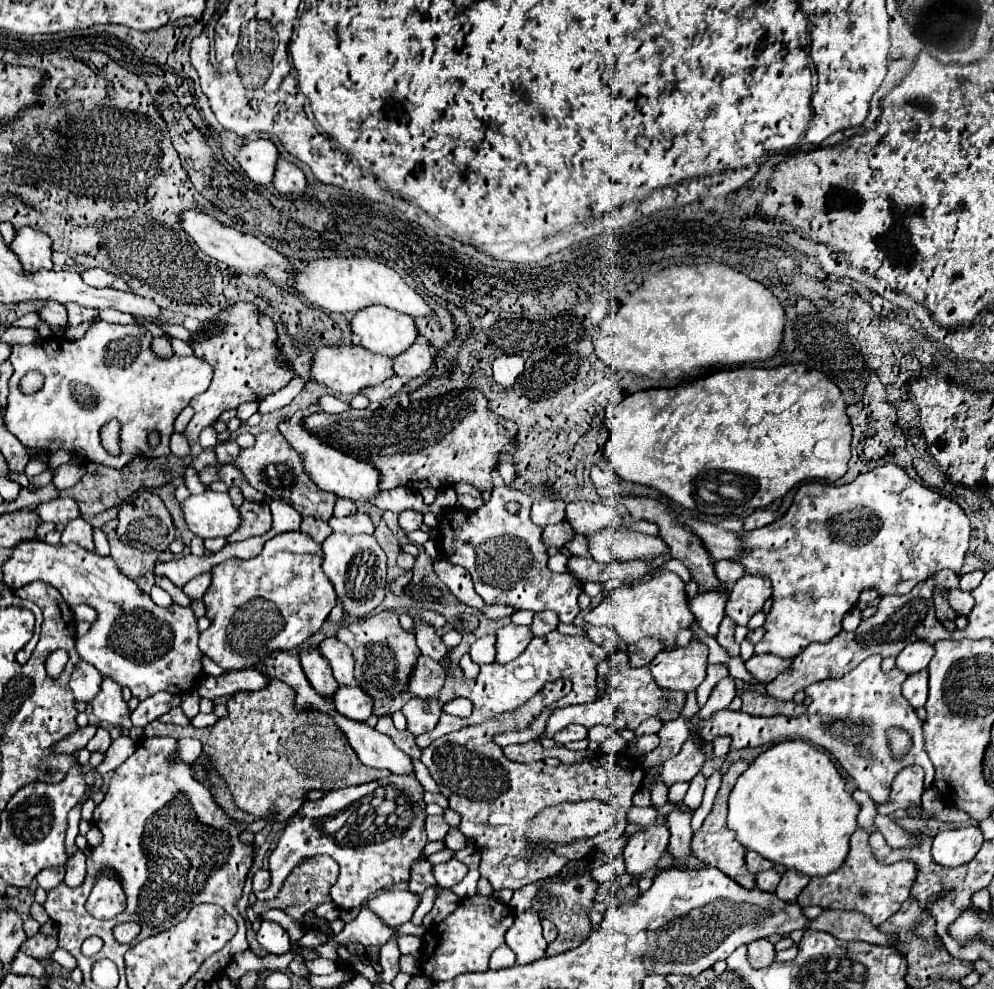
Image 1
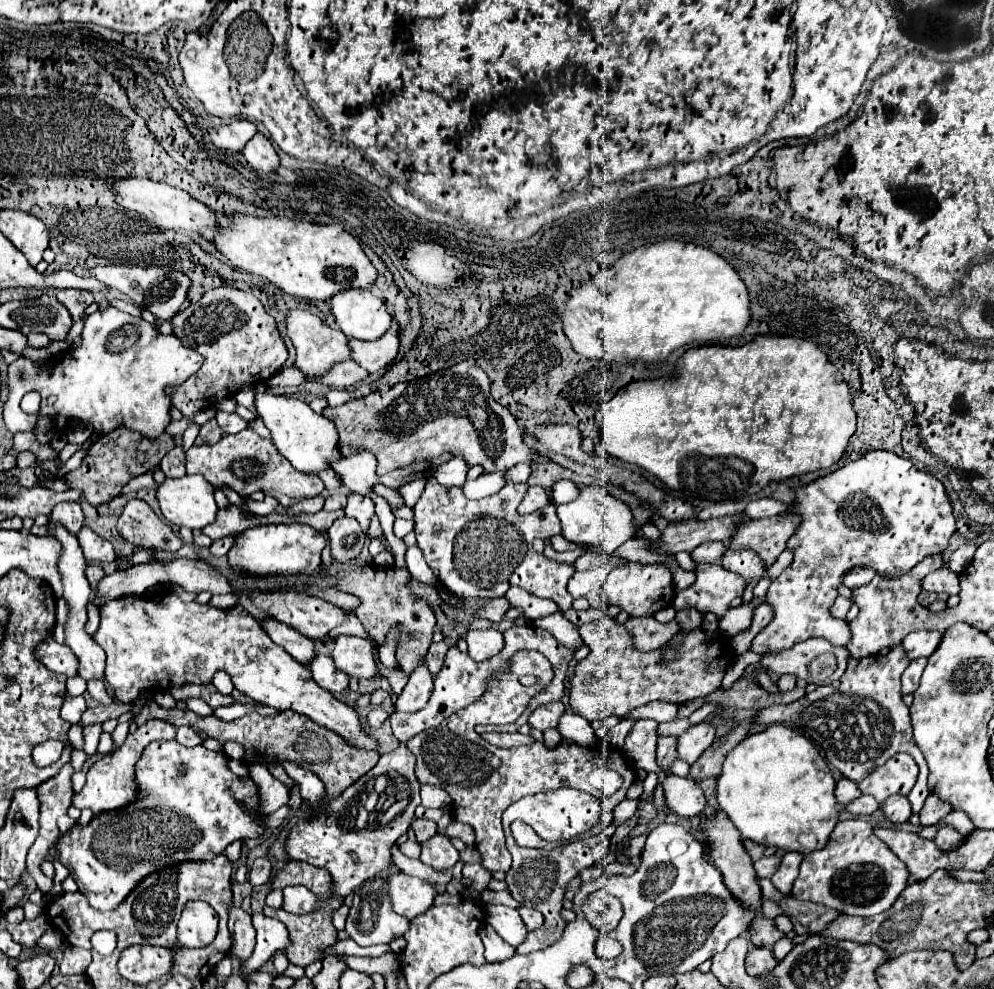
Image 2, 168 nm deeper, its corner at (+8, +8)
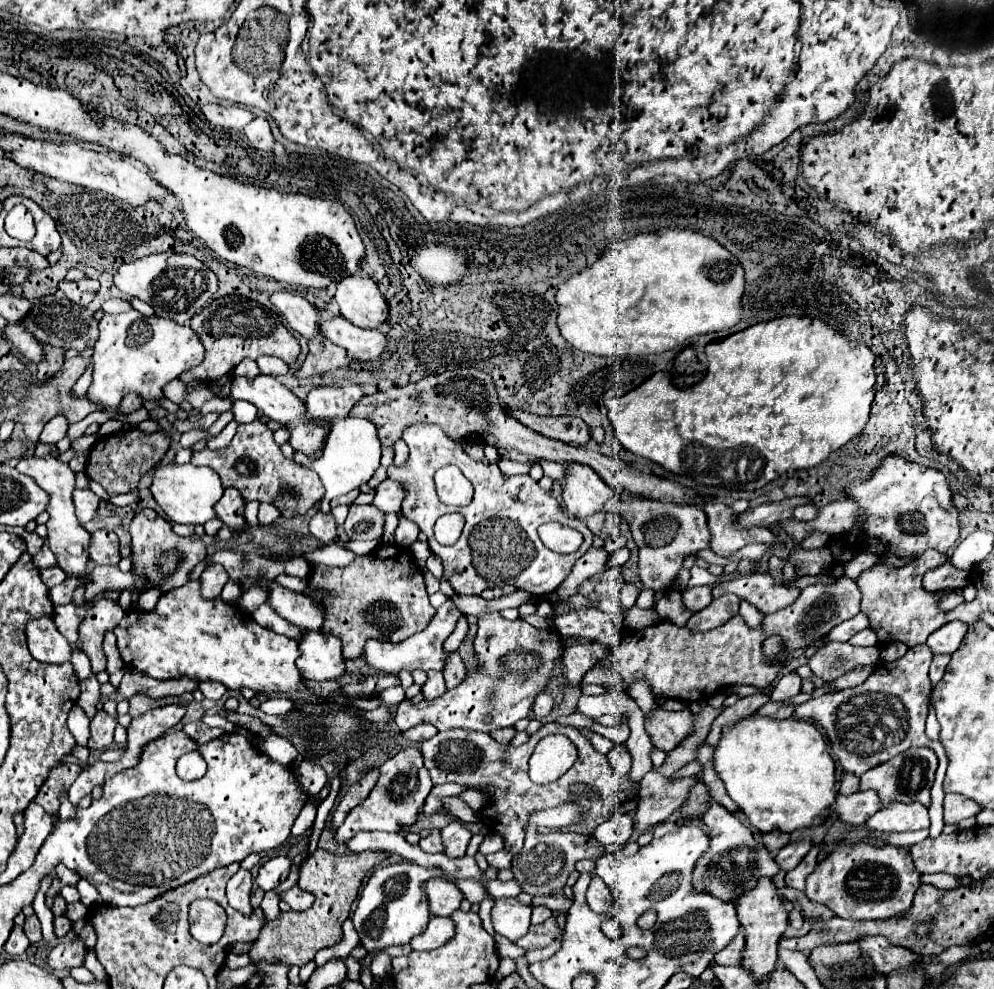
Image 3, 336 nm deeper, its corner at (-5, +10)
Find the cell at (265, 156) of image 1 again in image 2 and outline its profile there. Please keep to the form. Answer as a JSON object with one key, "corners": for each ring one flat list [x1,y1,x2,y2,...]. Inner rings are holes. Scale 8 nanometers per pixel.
{"corners":[[234,121,216,129,210,129,210,137,212,143,222,149,222,151,230,151,230,153,242,153,242,147,246,147,246,143,256,135,256,125,252,121]]}

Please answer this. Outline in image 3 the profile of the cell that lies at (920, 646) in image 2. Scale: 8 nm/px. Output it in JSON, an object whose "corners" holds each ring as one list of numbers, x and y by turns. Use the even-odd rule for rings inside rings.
{"corners":[[951,621,929,635,927,645,933,653,955,653,967,633,967,623,963,621]]}

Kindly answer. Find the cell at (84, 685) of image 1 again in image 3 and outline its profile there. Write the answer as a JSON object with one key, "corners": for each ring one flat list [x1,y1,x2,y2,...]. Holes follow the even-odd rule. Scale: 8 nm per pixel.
{"corners":[[37,617,25,625,27,647,43,663,65,663,71,659,71,647,55,629,51,617]]}

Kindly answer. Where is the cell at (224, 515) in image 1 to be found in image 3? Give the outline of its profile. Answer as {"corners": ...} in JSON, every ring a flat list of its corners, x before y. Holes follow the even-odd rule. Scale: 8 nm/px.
{"corners":[[191,463,187,465,159,465,153,469,153,483,151,483,151,493,163,513,167,515,169,521,175,523,207,523,209,519,215,517,215,503,223,495,223,487,219,481,219,475,207,467,195,467]]}

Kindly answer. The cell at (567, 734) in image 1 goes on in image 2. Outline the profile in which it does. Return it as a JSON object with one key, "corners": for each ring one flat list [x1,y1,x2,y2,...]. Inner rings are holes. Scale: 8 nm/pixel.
{"corners":[[548,703,548,705,542,705,538,707,528,723,534,727,534,729,540,729,540,731,546,731,546,729,558,729,558,721,560,717,564,715,564,705,562,703]]}

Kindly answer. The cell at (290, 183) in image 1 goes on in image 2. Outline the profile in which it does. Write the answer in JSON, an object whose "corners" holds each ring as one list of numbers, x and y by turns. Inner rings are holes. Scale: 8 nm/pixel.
{"corners":[[256,133,248,141,248,145,244,147,244,157,252,165,252,169,266,173,266,175,274,173,280,167,280,157,278,157,276,149,262,133]]}

